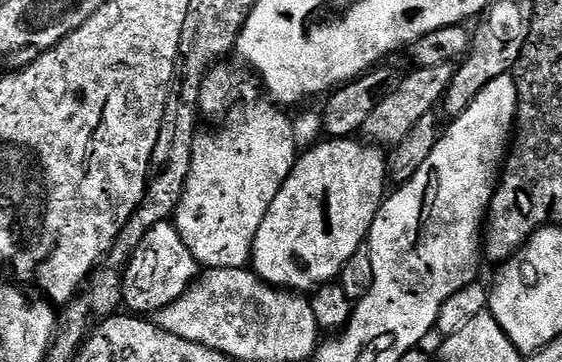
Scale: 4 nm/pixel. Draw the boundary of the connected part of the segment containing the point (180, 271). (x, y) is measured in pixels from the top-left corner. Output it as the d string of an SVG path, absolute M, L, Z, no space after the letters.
M165 222L155 224L142 238L142 242L131 253L132 261L128 269L123 269L122 283L124 286L124 301L127 311L132 314L159 314L163 308L170 306L190 285L195 284L198 279L198 265L194 254L186 246L186 242L180 237L180 232L175 223Z

